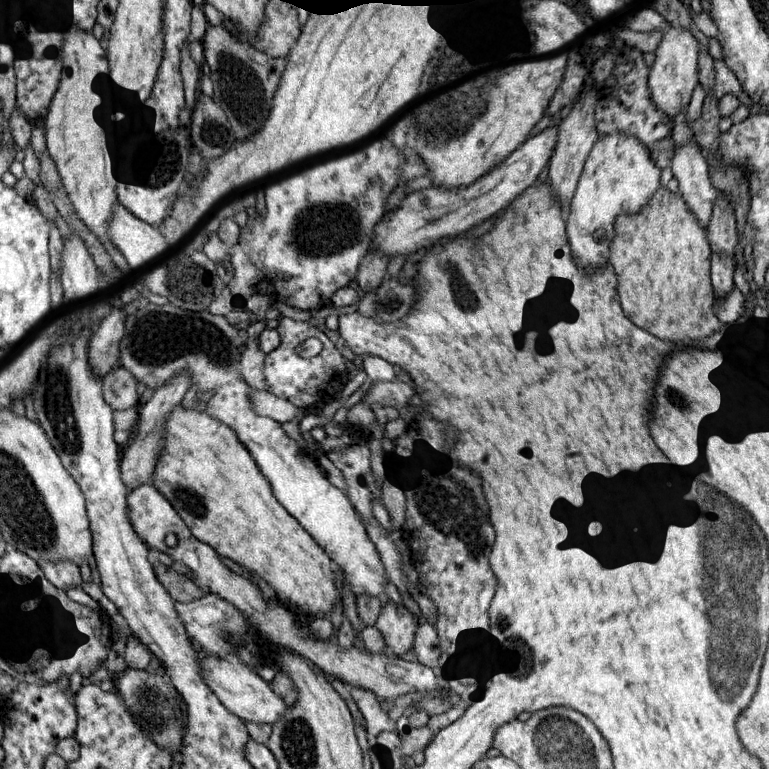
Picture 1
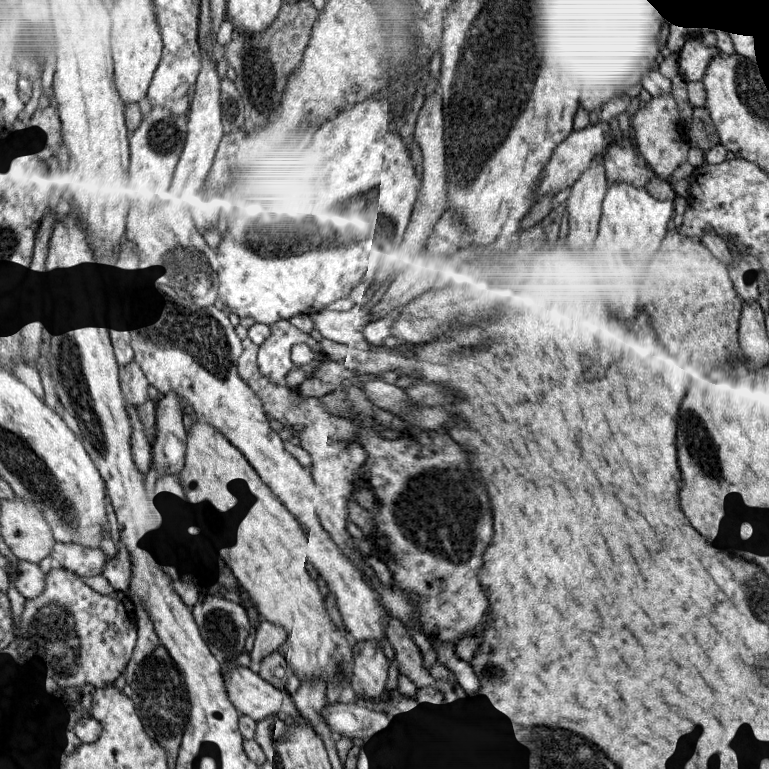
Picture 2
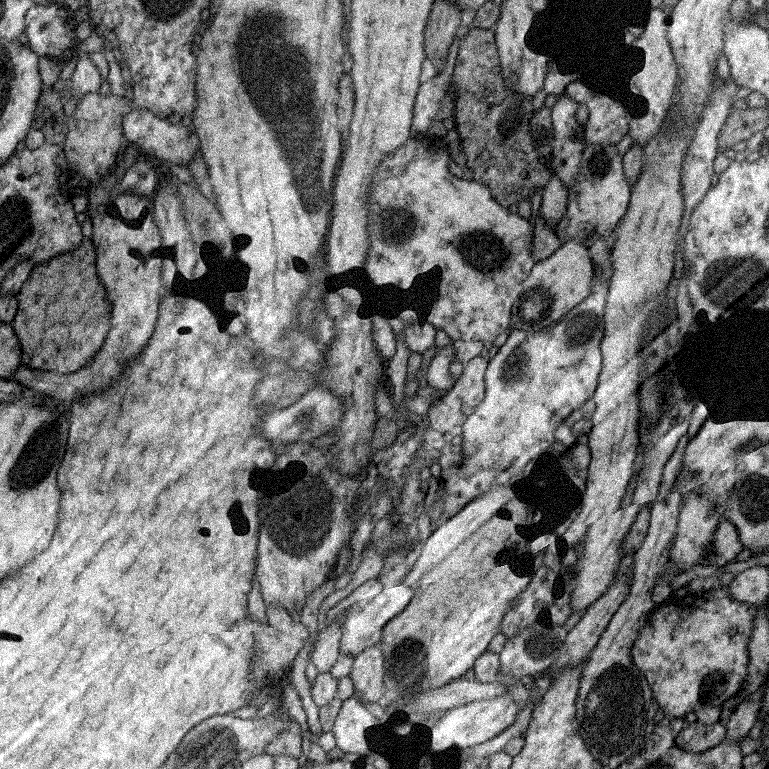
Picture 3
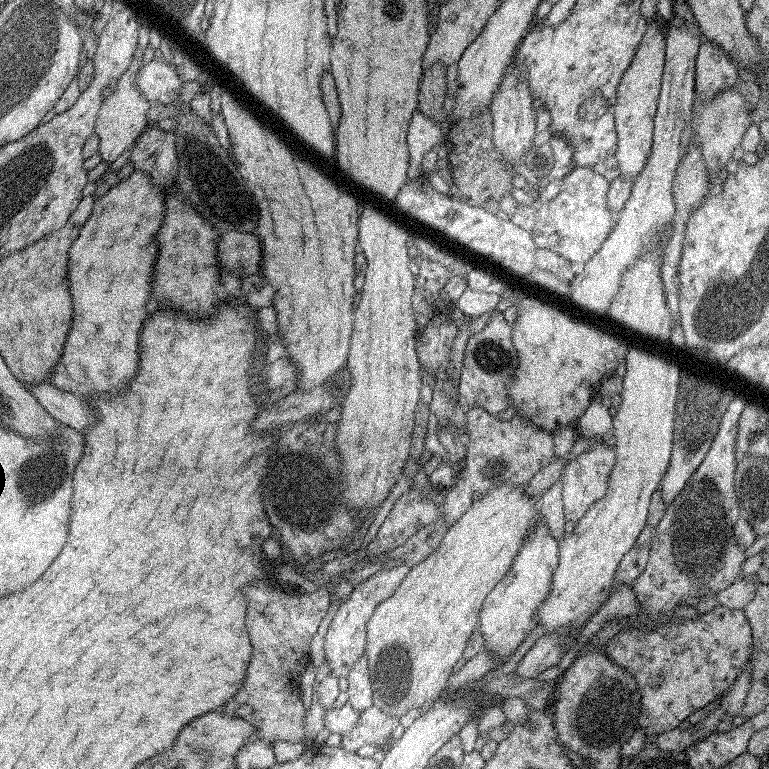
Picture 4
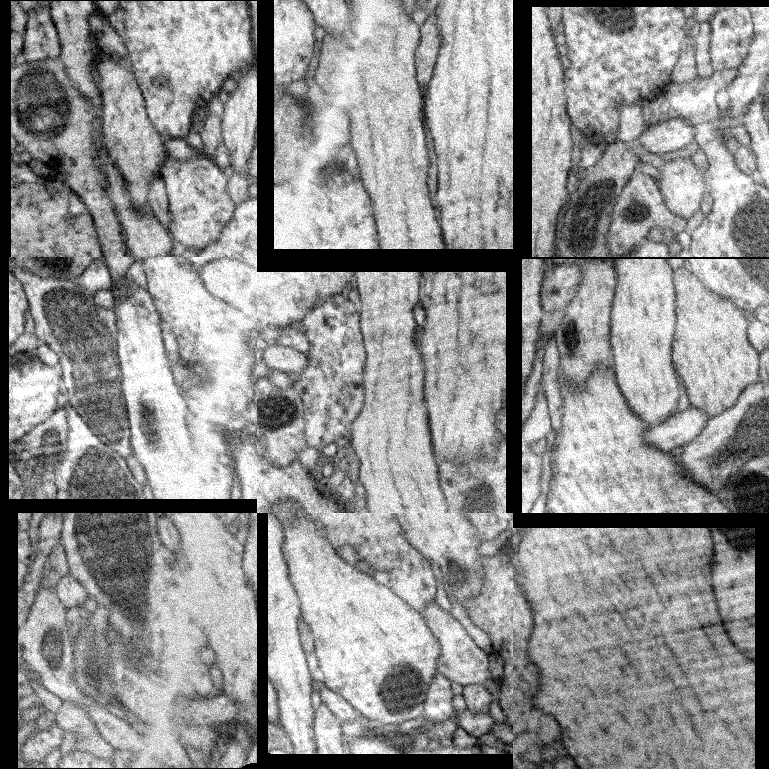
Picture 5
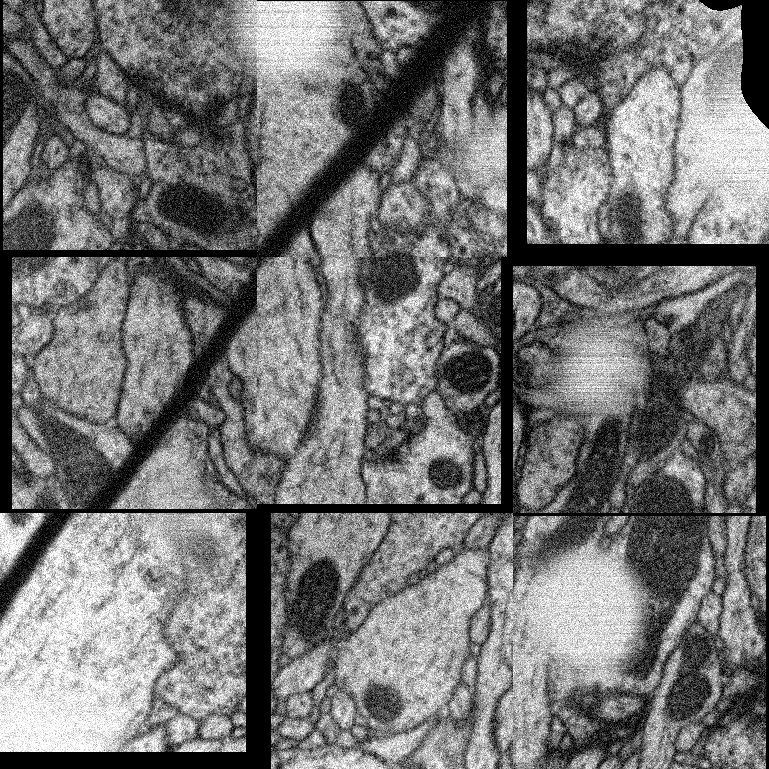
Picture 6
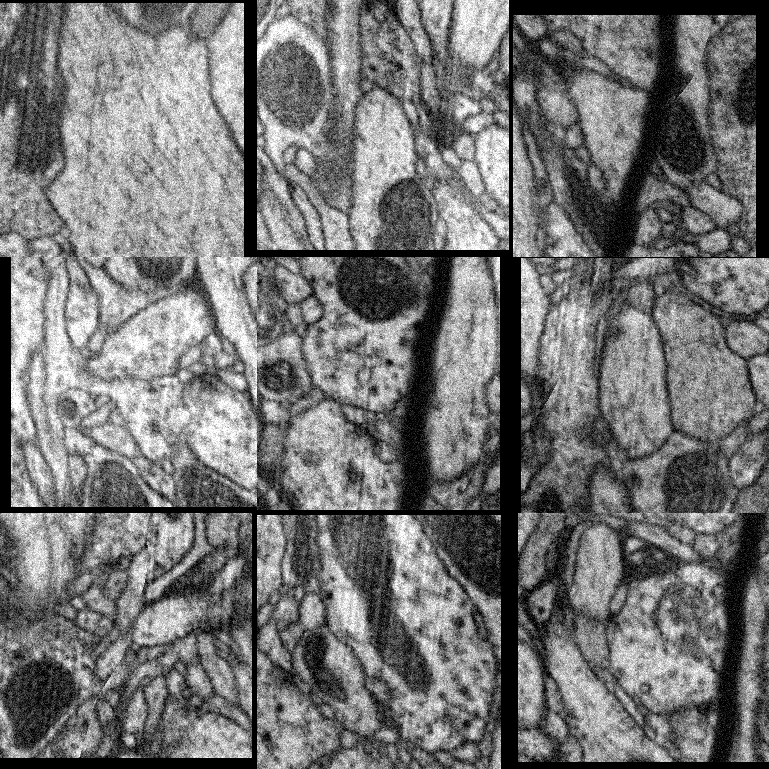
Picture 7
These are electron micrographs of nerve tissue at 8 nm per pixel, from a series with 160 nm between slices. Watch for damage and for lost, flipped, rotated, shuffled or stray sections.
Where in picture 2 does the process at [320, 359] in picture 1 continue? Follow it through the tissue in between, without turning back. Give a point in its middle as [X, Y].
[272, 361]

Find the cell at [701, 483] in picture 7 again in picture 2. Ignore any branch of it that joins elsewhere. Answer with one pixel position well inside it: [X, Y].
[752, 343]

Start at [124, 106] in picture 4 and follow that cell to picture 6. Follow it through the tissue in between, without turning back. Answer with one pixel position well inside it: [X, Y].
[118, 194]

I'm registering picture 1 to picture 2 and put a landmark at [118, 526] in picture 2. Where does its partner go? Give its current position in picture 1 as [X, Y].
[88, 520]

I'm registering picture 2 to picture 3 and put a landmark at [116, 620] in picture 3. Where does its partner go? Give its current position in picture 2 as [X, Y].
[646, 626]

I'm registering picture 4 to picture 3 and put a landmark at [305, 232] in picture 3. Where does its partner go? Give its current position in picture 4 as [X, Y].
[336, 201]

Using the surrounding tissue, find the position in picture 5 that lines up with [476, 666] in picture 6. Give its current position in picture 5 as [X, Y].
[310, 662]

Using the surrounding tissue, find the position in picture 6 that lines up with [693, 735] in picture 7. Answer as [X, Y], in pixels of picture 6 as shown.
[334, 216]

